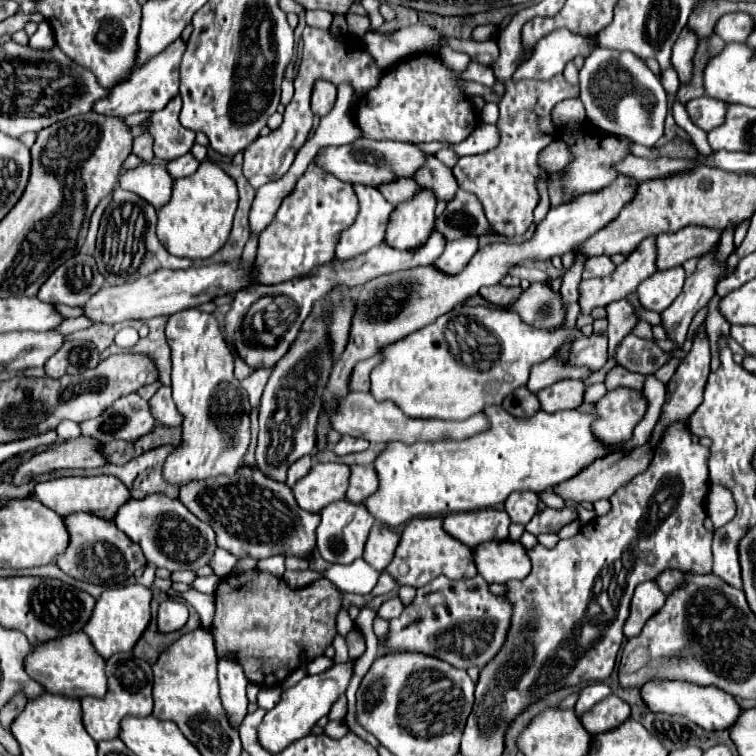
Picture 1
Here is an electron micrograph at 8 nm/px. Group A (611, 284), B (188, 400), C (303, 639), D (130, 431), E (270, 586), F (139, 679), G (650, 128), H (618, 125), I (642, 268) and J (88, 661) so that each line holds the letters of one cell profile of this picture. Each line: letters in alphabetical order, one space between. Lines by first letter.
A I
B
C E
D
F
G H
J

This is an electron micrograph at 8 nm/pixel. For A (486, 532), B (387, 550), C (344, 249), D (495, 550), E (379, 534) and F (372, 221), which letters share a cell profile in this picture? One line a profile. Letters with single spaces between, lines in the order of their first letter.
A
B E
C F
D

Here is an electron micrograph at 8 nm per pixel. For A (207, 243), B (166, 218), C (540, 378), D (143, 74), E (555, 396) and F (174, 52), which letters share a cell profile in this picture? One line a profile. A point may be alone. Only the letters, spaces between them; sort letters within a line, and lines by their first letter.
A B
C
D F
E

